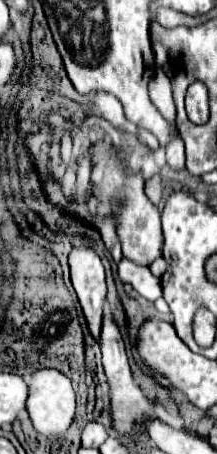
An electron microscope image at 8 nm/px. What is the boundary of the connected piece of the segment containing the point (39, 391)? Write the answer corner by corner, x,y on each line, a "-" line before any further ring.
42,369
42,371
36,371
28,379
28,385
30,385
30,395
28,395
26,405
28,405
28,413
30,413
34,429
46,437
64,435
76,415
76,393
72,389
70,379
56,369

